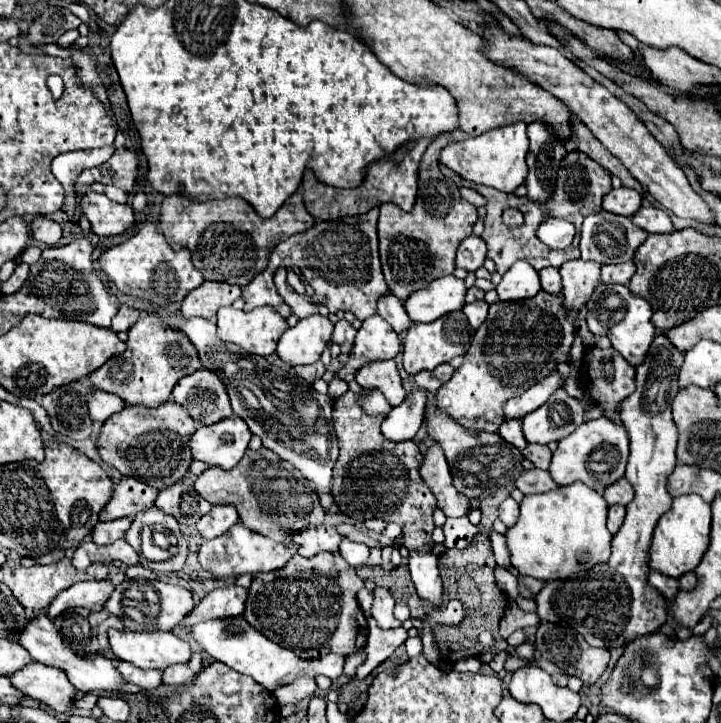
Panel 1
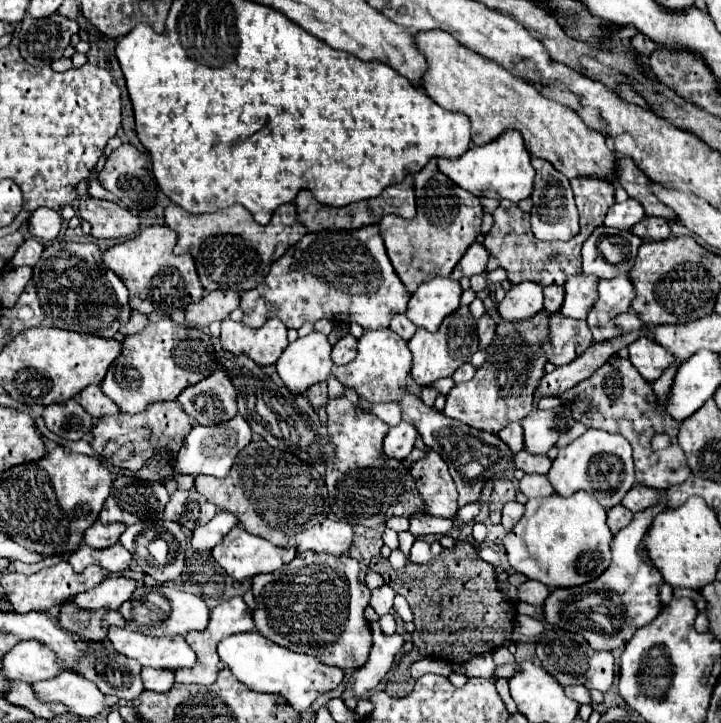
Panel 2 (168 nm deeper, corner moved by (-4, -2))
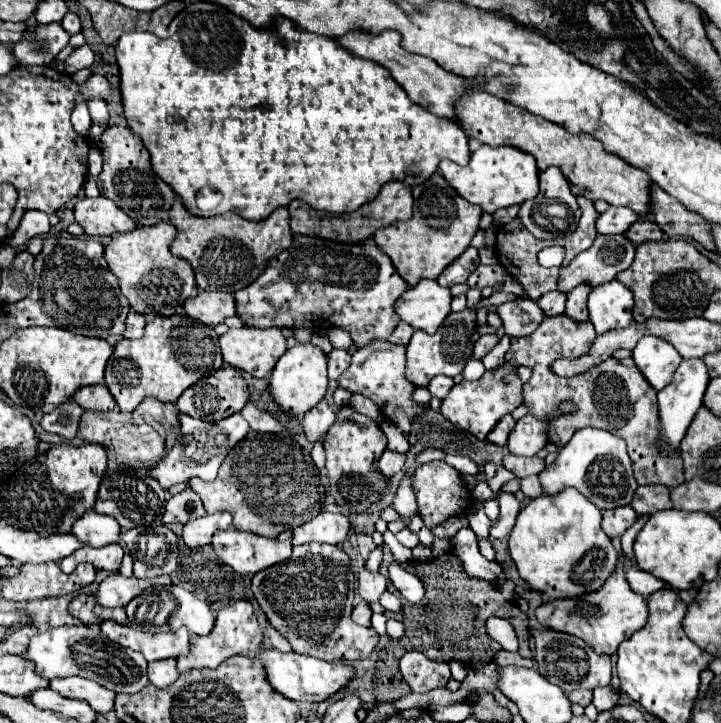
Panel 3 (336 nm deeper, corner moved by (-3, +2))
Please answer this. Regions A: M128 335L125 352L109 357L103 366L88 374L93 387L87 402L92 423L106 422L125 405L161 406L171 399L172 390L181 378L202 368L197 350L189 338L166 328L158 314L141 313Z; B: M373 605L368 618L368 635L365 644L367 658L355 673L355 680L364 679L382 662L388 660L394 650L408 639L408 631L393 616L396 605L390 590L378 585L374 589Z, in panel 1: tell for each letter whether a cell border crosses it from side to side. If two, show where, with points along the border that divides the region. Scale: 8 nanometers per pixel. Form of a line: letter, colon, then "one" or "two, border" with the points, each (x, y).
A: two, border (93, 388), (100, 388), (114, 393), (126, 404)
B: two, border (370, 618), (382, 628), (398, 627)

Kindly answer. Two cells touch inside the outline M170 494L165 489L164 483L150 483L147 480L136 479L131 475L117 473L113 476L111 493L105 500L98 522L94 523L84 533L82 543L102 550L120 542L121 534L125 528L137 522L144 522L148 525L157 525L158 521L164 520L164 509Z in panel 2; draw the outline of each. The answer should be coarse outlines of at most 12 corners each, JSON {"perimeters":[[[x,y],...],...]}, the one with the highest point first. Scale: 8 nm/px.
{"perimeters":[[[113,476],[98,521],[125,526],[164,520],[164,483]],[[98,521],[82,543],[97,550],[120,542],[128,526]]]}

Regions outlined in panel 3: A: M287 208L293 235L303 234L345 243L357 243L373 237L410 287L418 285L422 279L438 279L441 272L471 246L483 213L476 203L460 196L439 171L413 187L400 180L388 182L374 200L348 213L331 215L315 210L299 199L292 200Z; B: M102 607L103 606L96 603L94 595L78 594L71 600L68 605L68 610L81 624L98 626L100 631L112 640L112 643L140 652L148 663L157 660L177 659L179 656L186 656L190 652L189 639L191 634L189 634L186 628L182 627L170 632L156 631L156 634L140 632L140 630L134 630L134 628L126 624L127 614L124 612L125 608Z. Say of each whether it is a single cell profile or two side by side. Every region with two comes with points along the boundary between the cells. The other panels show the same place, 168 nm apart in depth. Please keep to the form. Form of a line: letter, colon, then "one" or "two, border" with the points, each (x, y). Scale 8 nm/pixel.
A: two, border (411, 187), (411, 216), (406, 220), (397, 220), (380, 227), (373, 236)
B: two, border (126, 625), (108, 619), (104, 620), (99, 626)

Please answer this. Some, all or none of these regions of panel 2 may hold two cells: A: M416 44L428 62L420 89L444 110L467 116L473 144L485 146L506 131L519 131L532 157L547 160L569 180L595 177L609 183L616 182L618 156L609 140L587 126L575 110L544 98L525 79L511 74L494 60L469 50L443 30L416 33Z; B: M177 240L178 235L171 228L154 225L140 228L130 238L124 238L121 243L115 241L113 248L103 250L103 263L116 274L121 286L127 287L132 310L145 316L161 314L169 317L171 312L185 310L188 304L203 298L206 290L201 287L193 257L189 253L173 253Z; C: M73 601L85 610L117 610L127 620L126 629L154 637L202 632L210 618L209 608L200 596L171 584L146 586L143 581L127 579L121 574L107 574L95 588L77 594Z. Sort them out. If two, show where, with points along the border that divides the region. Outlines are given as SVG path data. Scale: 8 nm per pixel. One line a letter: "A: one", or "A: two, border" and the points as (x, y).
A: one
B: one
C: two, border (143, 585), (139, 586), (118, 610)

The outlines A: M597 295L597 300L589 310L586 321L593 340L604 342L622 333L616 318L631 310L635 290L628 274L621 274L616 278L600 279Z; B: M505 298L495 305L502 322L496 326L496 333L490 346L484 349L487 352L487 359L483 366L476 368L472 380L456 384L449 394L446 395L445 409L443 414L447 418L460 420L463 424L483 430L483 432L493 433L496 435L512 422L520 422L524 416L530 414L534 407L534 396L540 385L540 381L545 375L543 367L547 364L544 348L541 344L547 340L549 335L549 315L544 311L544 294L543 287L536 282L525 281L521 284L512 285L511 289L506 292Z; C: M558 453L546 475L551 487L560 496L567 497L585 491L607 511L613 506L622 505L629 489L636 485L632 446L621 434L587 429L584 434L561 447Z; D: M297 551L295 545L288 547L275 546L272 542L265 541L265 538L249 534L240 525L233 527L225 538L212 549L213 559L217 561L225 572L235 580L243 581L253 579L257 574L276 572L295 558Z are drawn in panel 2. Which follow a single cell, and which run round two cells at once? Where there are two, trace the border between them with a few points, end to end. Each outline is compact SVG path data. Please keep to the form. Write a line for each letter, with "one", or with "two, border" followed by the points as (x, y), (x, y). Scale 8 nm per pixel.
A: one
B: two, border (543, 311), (538, 311), (527, 319), (518, 319), (516, 321), (502, 320)
C: one
D: one

